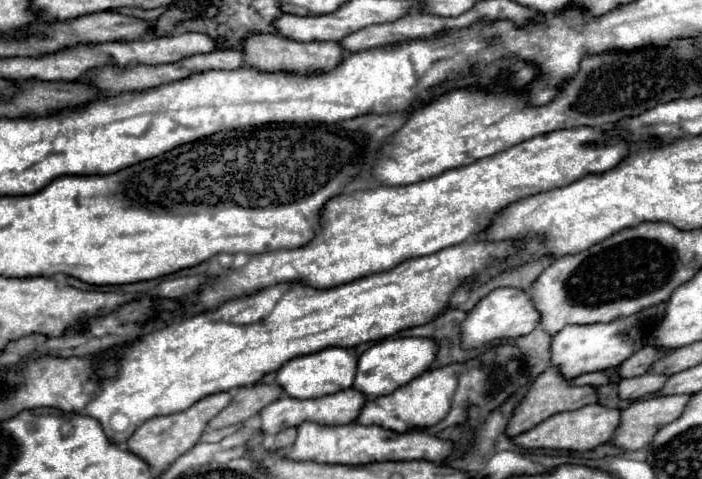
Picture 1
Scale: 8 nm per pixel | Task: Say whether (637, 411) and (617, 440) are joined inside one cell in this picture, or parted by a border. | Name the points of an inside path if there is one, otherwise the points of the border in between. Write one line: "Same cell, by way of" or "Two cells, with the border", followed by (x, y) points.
Same cell, by way of (628, 425)

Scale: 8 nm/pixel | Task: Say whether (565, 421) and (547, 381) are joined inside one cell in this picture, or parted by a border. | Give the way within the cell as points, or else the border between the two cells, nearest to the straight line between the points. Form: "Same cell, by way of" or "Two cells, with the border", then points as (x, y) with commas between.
Two cells, with the border (511, 439), (541, 424), (550, 416), (554, 416), (554, 414), (579, 410), (588, 404), (597, 403)

